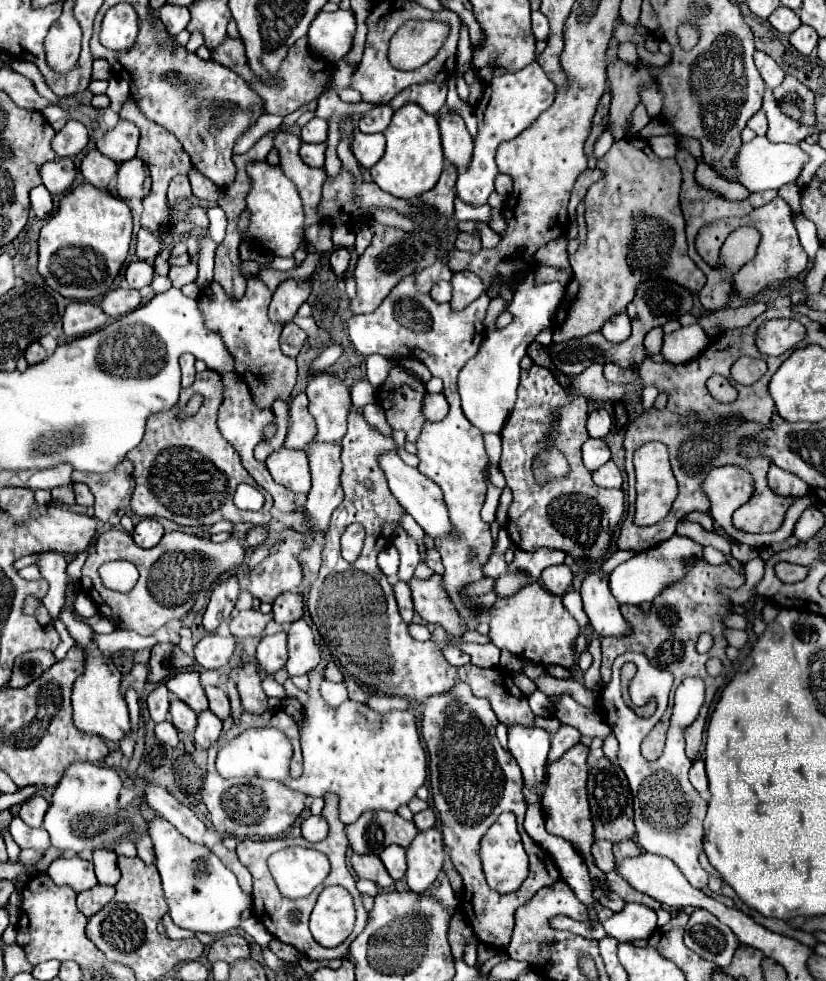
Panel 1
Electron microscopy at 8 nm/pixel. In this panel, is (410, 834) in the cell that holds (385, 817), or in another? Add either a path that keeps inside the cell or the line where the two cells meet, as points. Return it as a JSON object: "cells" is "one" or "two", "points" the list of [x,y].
{"cells":"one","points":[[399,827]]}

